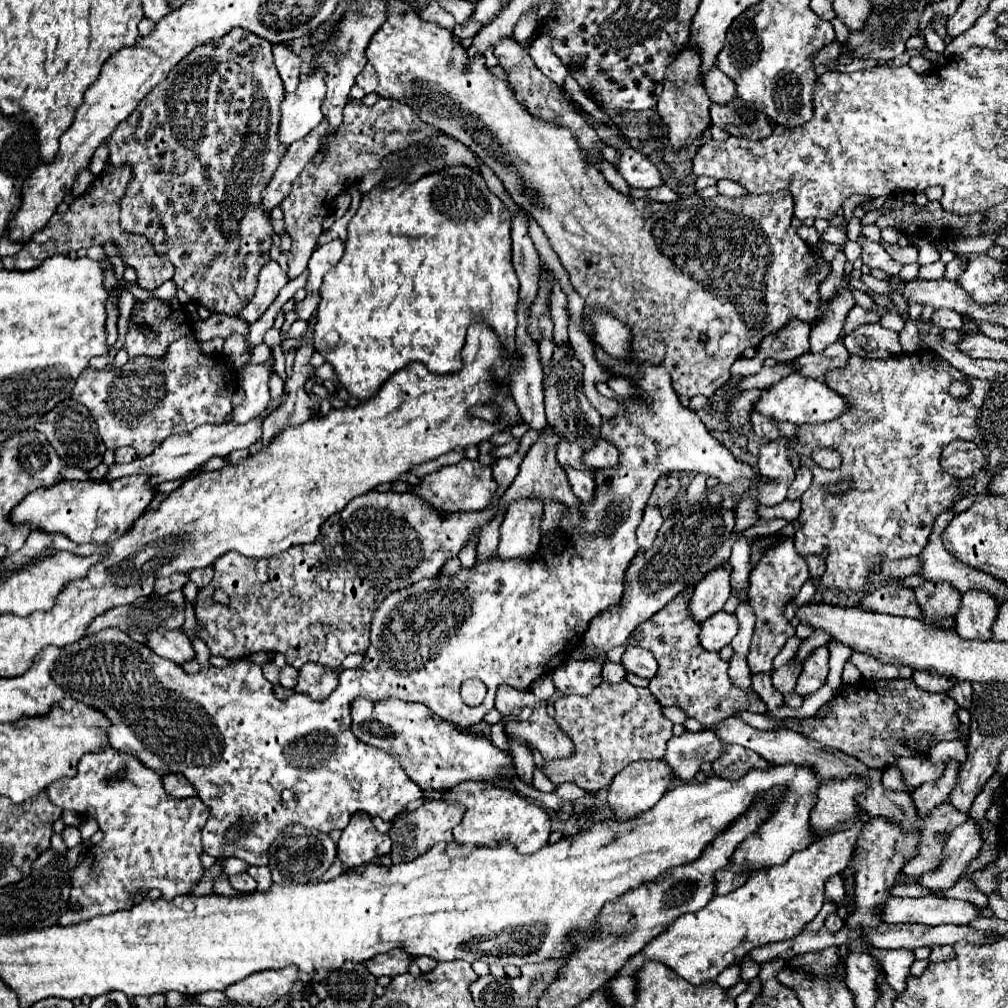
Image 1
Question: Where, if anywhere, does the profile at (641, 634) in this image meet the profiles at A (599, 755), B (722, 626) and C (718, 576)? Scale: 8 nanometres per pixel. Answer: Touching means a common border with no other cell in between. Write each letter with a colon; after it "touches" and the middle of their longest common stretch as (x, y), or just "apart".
A: touches (653, 696)
B: touches (701, 644)
C: touches (688, 610)

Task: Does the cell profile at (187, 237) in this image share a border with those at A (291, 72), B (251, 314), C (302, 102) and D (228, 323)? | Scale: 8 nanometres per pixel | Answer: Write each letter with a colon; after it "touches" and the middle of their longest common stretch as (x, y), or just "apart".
A: touches (277, 69)
B: touches (255, 287)
C: touches (278, 124)
D: touches (226, 314)

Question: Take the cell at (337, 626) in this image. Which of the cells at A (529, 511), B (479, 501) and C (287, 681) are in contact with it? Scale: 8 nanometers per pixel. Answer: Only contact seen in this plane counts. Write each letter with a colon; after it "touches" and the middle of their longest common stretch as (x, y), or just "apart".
A: touches (525, 497)
B: touches (440, 513)
C: touches (292, 666)

